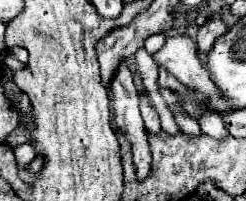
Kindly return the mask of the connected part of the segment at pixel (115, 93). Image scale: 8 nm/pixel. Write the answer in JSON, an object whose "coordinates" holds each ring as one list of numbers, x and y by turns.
{"coordinates":[[121,62,111,82,111,116,133,146,133,162,137,174,149,174,151,152,147,132,139,112,139,96,133,84,133,74,125,62]]}

